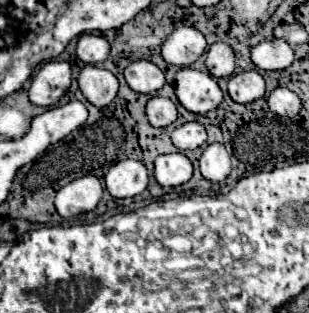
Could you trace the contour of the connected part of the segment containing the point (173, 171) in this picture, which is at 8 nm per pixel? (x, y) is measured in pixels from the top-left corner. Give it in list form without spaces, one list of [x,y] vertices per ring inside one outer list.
[[[184,153],[160,155],[154,165],[154,177],[162,187],[178,187],[192,177],[192,163]]]

